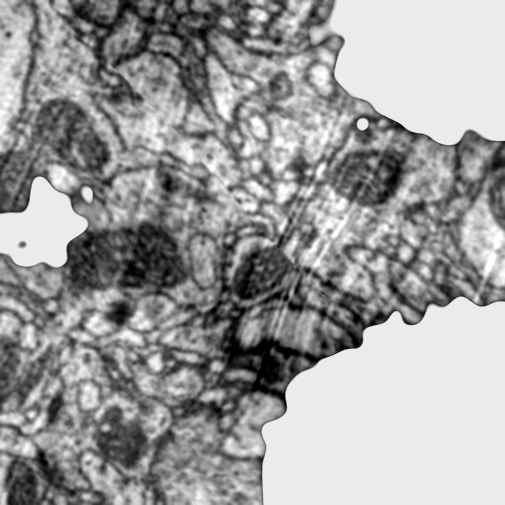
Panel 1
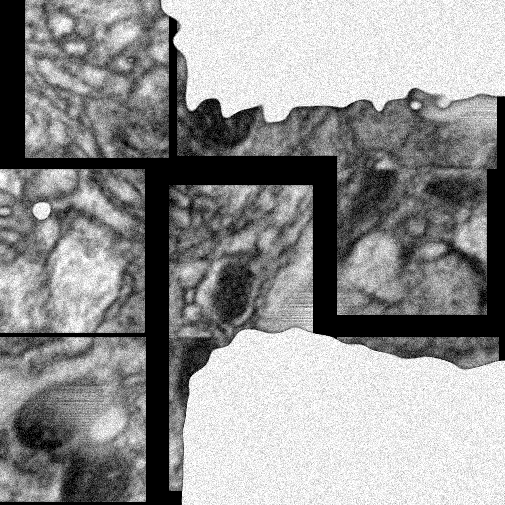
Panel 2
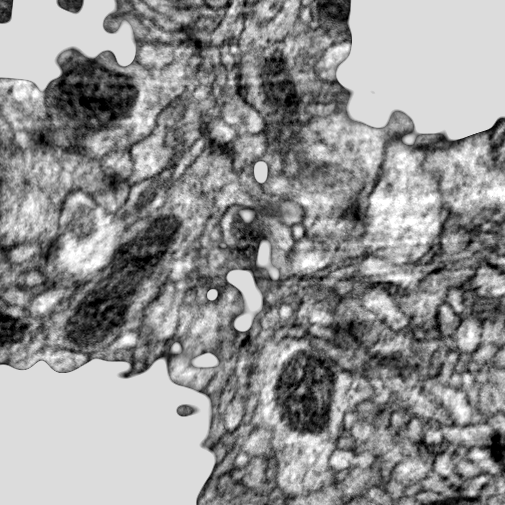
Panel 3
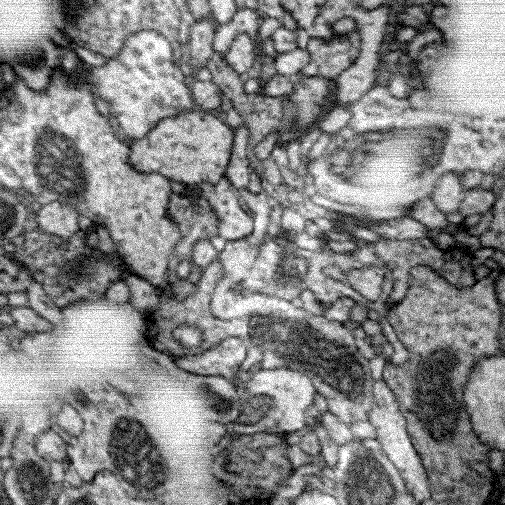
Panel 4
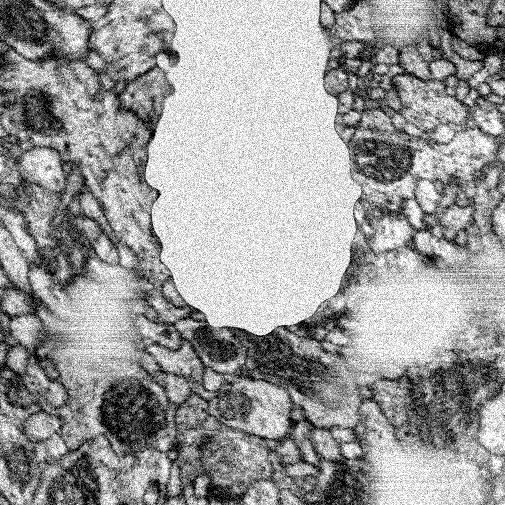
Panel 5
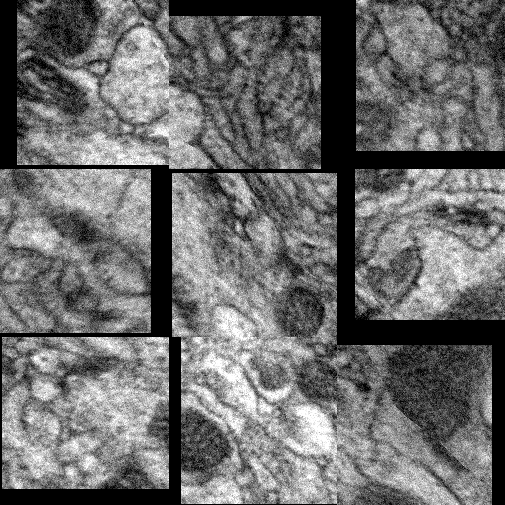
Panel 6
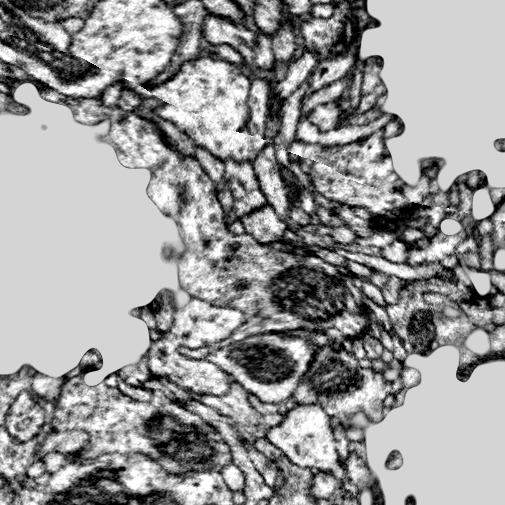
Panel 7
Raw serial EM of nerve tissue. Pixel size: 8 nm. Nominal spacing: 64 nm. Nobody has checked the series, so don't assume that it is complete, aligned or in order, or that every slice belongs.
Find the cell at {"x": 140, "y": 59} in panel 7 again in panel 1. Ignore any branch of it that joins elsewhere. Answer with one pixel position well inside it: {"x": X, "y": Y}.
{"x": 127, "y": 37}

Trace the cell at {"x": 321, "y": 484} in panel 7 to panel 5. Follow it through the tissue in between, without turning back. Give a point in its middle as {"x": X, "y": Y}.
{"x": 288, "y": 452}

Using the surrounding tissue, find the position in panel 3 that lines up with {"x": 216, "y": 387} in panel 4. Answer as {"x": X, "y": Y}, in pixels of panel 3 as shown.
{"x": 160, "y": 201}

